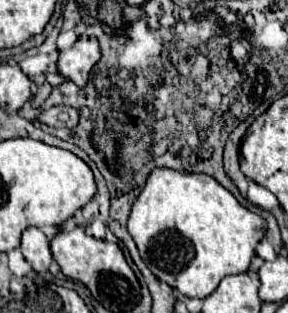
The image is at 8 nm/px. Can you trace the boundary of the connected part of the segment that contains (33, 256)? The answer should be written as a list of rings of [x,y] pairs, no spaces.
[[[26,228],[22,232],[22,254],[32,264],[36,272],[48,272],[50,264],[54,262],[50,240],[38,228]]]

